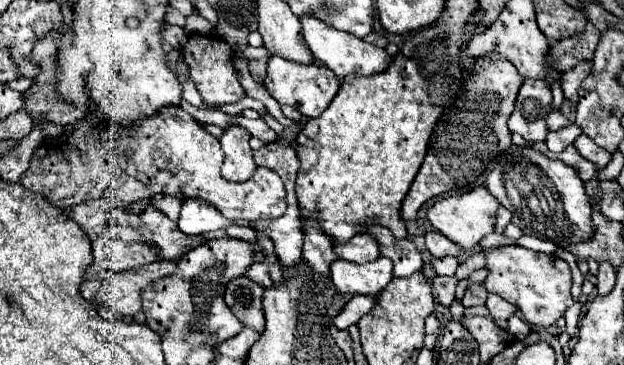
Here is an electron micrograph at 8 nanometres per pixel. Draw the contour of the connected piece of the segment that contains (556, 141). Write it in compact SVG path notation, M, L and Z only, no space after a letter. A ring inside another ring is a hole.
M571 124L571 126L565 126L561 130L555 130L555 132L549 132L545 144L551 152L563 152L569 144L575 142L575 138L581 134L581 128L577 124Z

